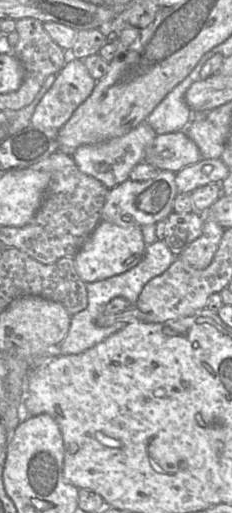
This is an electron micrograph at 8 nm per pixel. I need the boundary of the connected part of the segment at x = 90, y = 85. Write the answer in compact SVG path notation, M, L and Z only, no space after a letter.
M69 58L36 106L31 126L60 129L91 95L96 83L83 60Z

